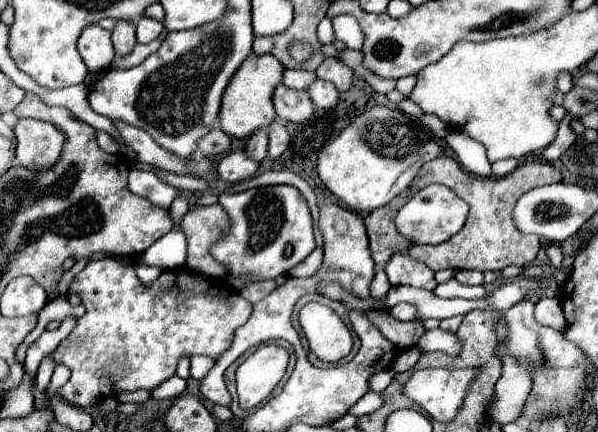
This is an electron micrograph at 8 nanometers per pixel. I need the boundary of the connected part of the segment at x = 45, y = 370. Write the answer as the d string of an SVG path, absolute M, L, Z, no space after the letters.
M45 356L41 360L41 366L39 366L39 372L37 372L37 384L35 384L35 386L39 386L41 392L47 392L49 382L51 382L51 374L53 374L53 368L55 368L53 360L49 360L49 356Z

